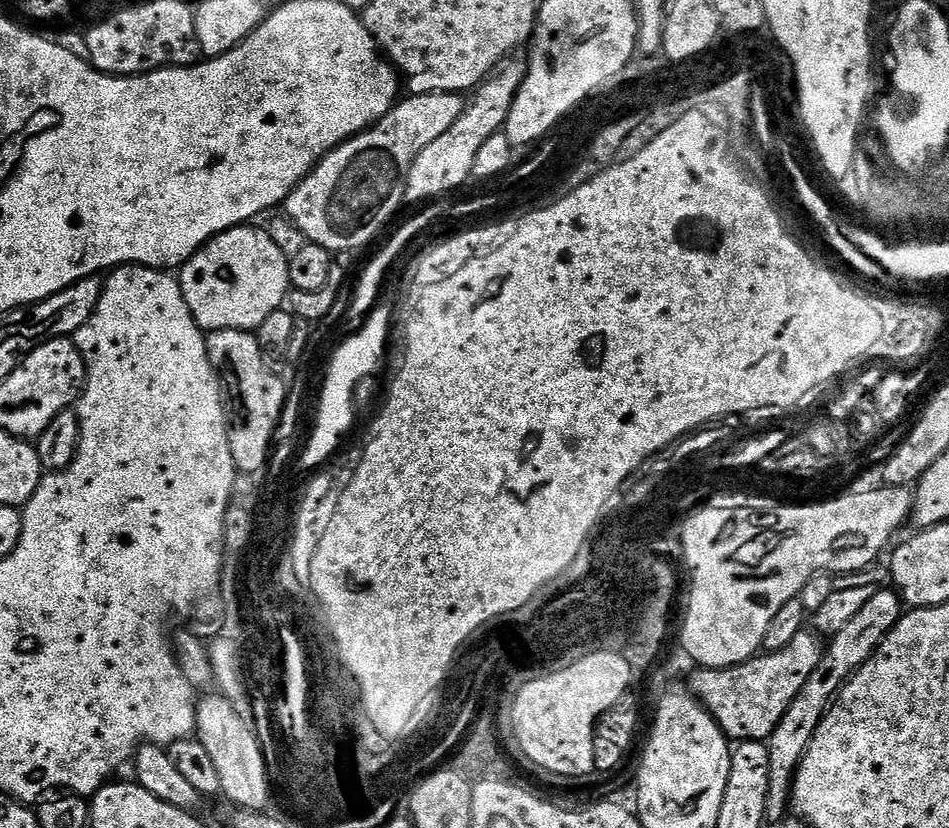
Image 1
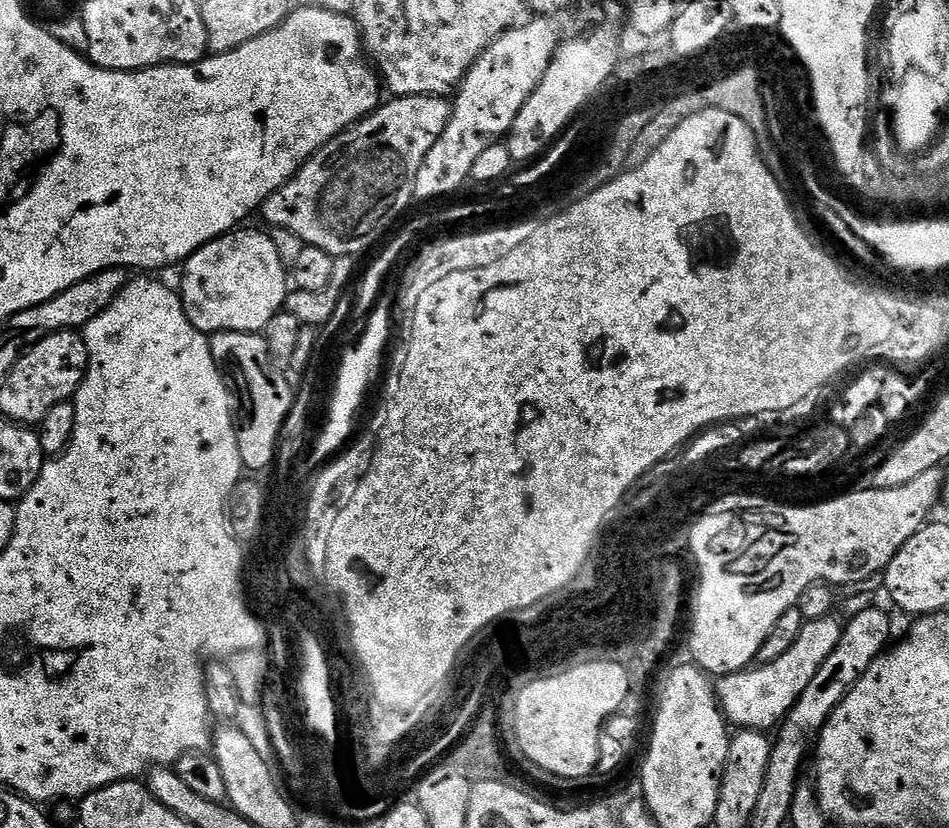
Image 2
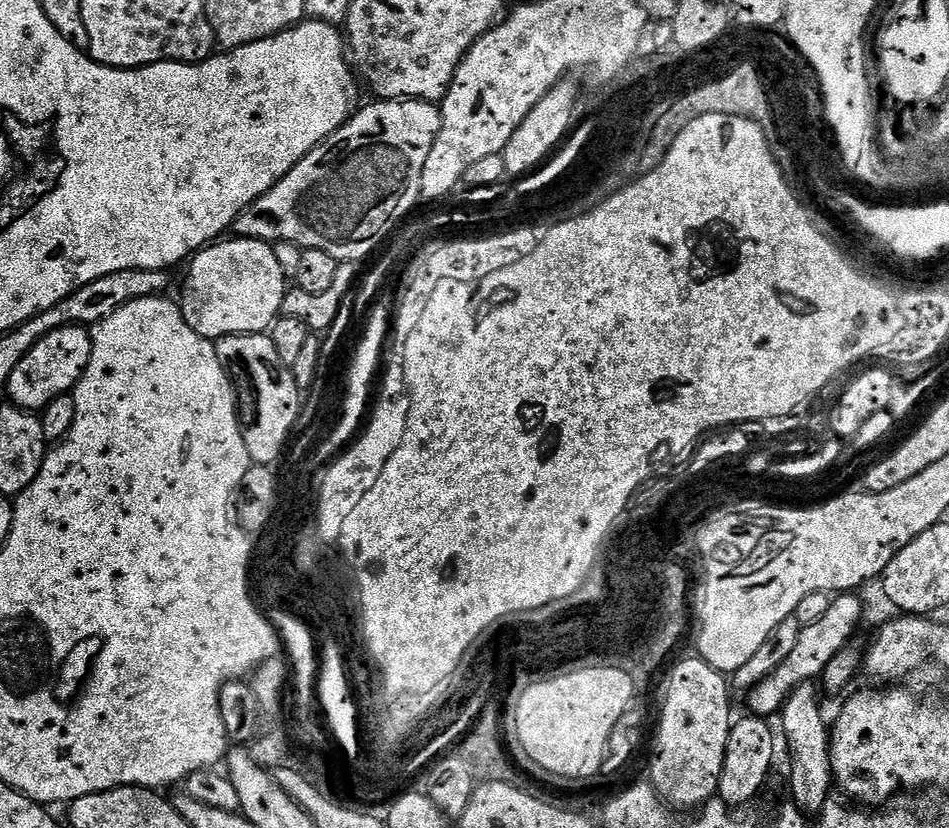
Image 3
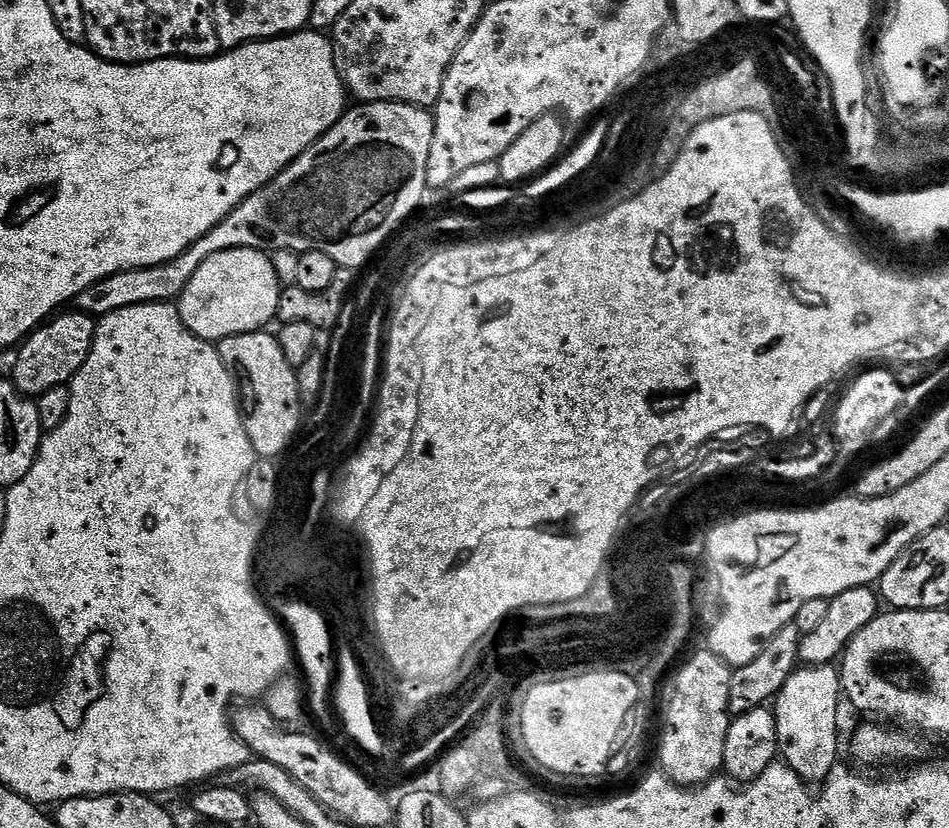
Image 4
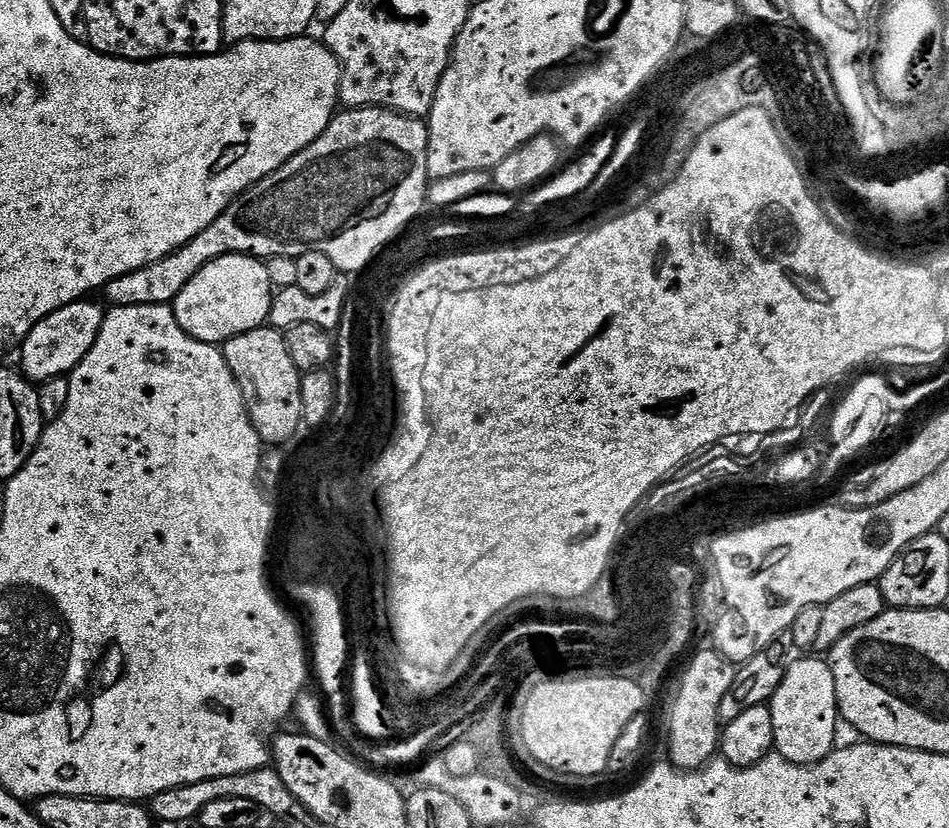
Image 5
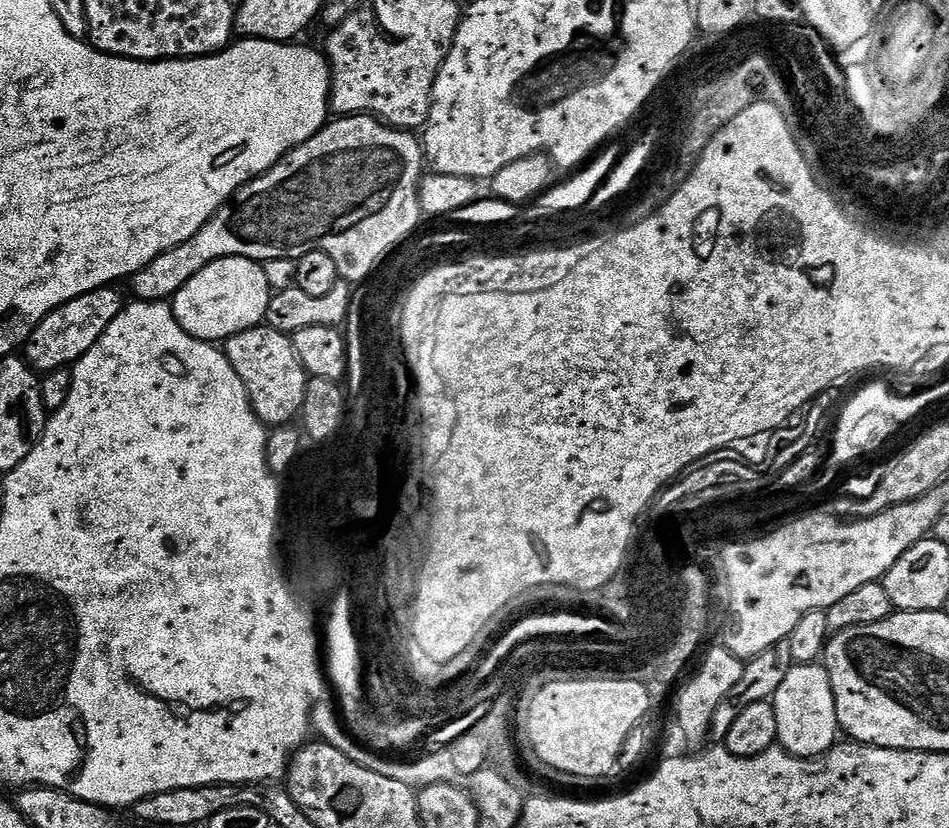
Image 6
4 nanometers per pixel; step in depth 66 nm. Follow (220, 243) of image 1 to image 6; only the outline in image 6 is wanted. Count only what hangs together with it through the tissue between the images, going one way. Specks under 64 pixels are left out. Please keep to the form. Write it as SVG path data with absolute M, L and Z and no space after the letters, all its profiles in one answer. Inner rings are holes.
M231 256L202 266L202 270L198 270L198 274L194 274L194 278L190 278L190 282L176 292L170 303L182 330L199 340L223 342L234 334L261 327L272 293L261 261Z

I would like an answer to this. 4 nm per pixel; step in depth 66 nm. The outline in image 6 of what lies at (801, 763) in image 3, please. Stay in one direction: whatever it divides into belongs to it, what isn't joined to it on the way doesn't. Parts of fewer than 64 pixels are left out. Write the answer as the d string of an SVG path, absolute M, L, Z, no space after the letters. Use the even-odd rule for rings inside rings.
M821 663L791 665L770 703L777 719L777 743L783 751L810 760L835 747L840 736L837 704L828 671Z

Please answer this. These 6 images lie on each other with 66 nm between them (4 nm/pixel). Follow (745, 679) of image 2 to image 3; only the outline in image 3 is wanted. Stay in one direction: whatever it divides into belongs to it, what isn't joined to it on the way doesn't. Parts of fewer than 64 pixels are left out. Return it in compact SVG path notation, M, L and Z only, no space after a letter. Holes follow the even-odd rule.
M852 592L837 595L822 619L801 627L798 644L793 653L782 662L774 674L766 677L758 687L749 691L749 711L753 715L761 718L777 715L796 687L821 677L830 660L855 637L854 632L862 618L862 604L856 596L859 595Z

